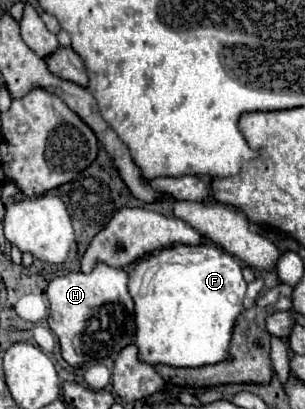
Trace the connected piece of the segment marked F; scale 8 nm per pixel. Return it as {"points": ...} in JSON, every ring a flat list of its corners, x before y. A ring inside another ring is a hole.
{"points":[[174,245,174,247,166,247,162,251,156,251,152,255,148,255,146,259,140,259,132,271,130,271,130,279,128,279,128,291,136,303,134,307,134,321,136,321,136,347,138,347,138,359,142,363,148,365,158,365,158,363,166,363,168,367,204,367,206,363,222,363,222,359,230,357,230,339,236,327,236,319,238,315,244,311,244,293,246,293,246,281,242,277,242,269,240,269,240,261,226,253,222,247,218,245]]}

